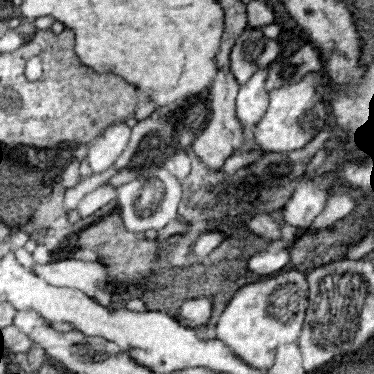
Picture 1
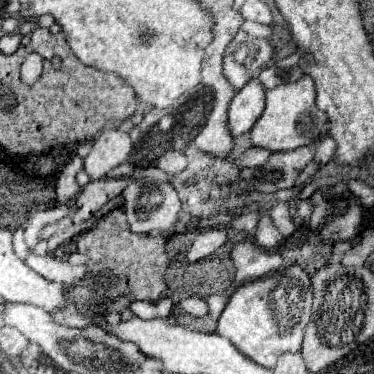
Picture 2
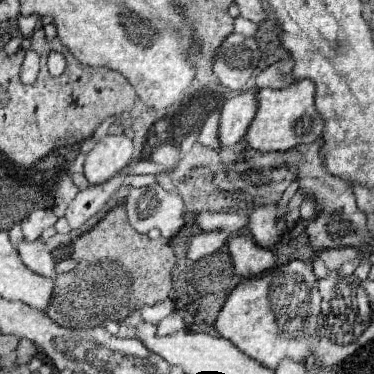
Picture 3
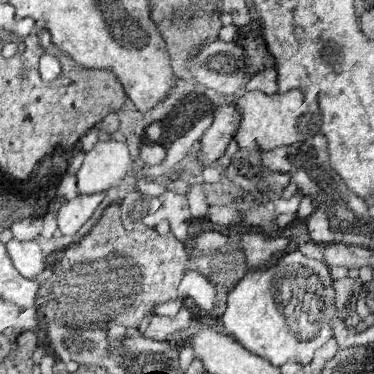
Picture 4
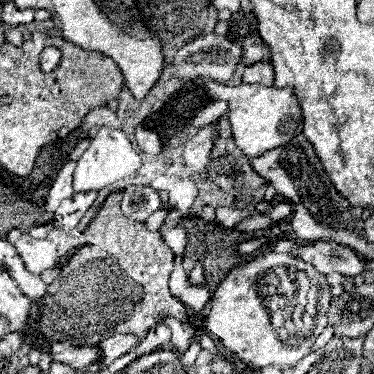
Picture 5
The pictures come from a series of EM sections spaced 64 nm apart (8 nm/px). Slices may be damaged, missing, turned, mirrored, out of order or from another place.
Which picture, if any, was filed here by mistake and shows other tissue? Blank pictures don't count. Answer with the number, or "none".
none

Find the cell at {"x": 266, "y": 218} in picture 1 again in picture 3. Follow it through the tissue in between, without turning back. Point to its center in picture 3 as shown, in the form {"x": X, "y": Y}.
{"x": 208, "y": 222}

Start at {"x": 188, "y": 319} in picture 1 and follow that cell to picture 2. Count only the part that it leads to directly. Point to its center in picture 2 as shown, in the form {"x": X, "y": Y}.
{"x": 198, "y": 308}

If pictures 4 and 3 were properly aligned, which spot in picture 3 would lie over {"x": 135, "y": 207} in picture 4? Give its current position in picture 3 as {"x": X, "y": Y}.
{"x": 142, "y": 202}

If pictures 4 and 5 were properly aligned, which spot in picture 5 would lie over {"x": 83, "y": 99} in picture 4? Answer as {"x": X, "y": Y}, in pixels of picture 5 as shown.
{"x": 83, "y": 90}

